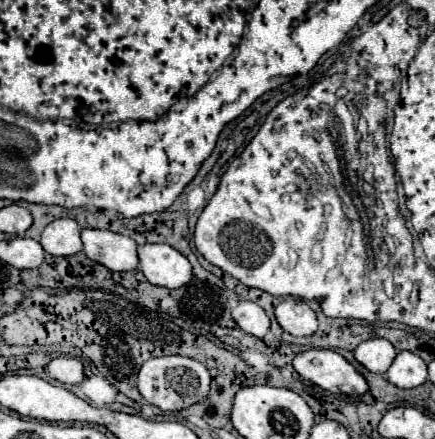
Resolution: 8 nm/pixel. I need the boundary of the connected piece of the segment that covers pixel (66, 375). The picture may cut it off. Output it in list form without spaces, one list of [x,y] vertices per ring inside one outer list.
[[[57,356],[45,366],[45,372],[61,384],[79,384],[83,378],[83,364],[71,356]]]

